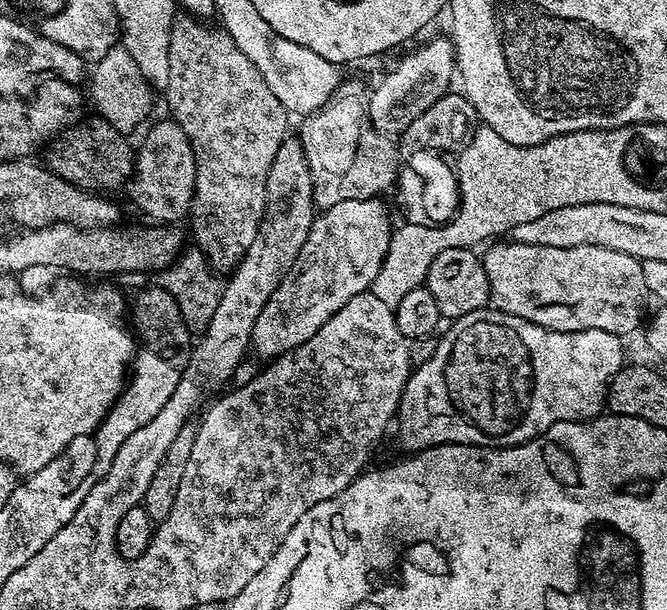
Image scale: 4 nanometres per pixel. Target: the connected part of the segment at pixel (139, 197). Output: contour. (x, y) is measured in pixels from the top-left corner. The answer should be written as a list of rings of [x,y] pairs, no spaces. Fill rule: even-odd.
[[[175,122],[156,124],[148,132],[144,145],[134,156],[134,175],[130,181],[132,200],[152,222],[176,222],[189,211],[196,185],[196,156],[183,130]]]

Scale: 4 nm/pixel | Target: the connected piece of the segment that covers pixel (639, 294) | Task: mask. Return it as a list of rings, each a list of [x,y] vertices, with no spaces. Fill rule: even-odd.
[[[517,240],[500,243],[504,242],[493,243],[482,259],[490,282],[491,303],[501,312],[559,332],[606,330],[624,338],[639,326],[644,316],[644,299],[649,299],[650,293],[641,261],[635,256],[622,254],[622,250],[606,250],[606,246],[532,246]]]

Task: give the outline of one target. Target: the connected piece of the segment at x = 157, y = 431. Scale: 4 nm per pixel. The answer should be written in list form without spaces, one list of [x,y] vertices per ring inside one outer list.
[[[285,138],[282,146],[278,146],[274,166],[270,166],[268,204],[264,207],[258,238],[254,238],[250,250],[246,250],[246,254],[229,275],[233,276],[223,285],[218,308],[207,330],[199,337],[200,345],[197,348],[195,345],[189,351],[182,378],[178,386],[174,386],[174,394],[170,394],[166,406],[162,406],[162,410],[158,410],[158,414],[154,414],[154,418],[150,418],[146,426],[134,430],[134,434],[130,434],[130,438],[126,438],[126,442],[118,446],[118,454],[114,454],[110,470],[106,470],[106,474],[93,486],[90,494],[86,494],[78,511],[84,512],[84,524],[88,524],[88,528],[96,524],[96,528],[108,528],[108,532],[116,536],[118,523],[126,511],[142,505],[163,455],[182,426],[190,420],[191,412],[200,403],[203,405],[213,394],[219,393],[220,384],[228,384],[237,368],[245,363],[244,351],[249,351],[254,322],[258,314],[262,314],[262,306],[266,306],[266,302],[298,258],[302,242],[306,242],[306,234],[310,234],[313,219],[313,190],[307,156],[299,139]]]

